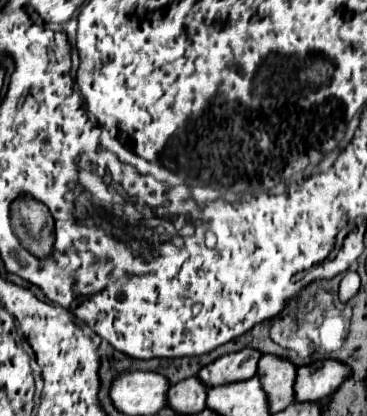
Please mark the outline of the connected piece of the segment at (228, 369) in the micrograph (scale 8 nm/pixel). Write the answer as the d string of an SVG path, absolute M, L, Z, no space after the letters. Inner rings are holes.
M244 348L240 352L226 354L218 358L216 362L204 366L198 376L200 380L210 388L216 384L228 384L228 382L240 382L248 380L258 372L258 360L262 354L252 348Z

